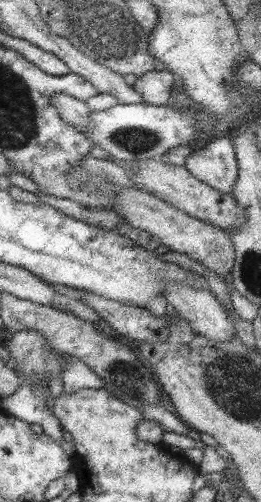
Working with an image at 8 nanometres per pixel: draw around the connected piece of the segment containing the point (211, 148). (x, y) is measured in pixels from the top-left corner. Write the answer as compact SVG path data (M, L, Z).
M219 134L201 147L181 153L179 160L200 182L224 194L231 193L236 182L237 161L230 136Z

